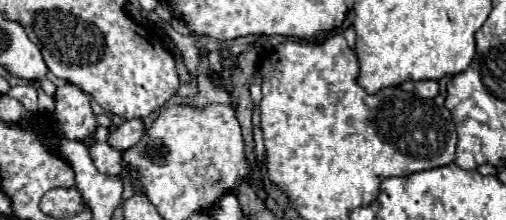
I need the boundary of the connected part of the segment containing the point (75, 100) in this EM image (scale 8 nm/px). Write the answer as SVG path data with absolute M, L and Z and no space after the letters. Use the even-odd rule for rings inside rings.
M68 83L58 87L56 91L56 133L60 133L60 139L76 139L82 143L90 141L92 131L96 129L96 117L90 109L90 101L86 93Z

